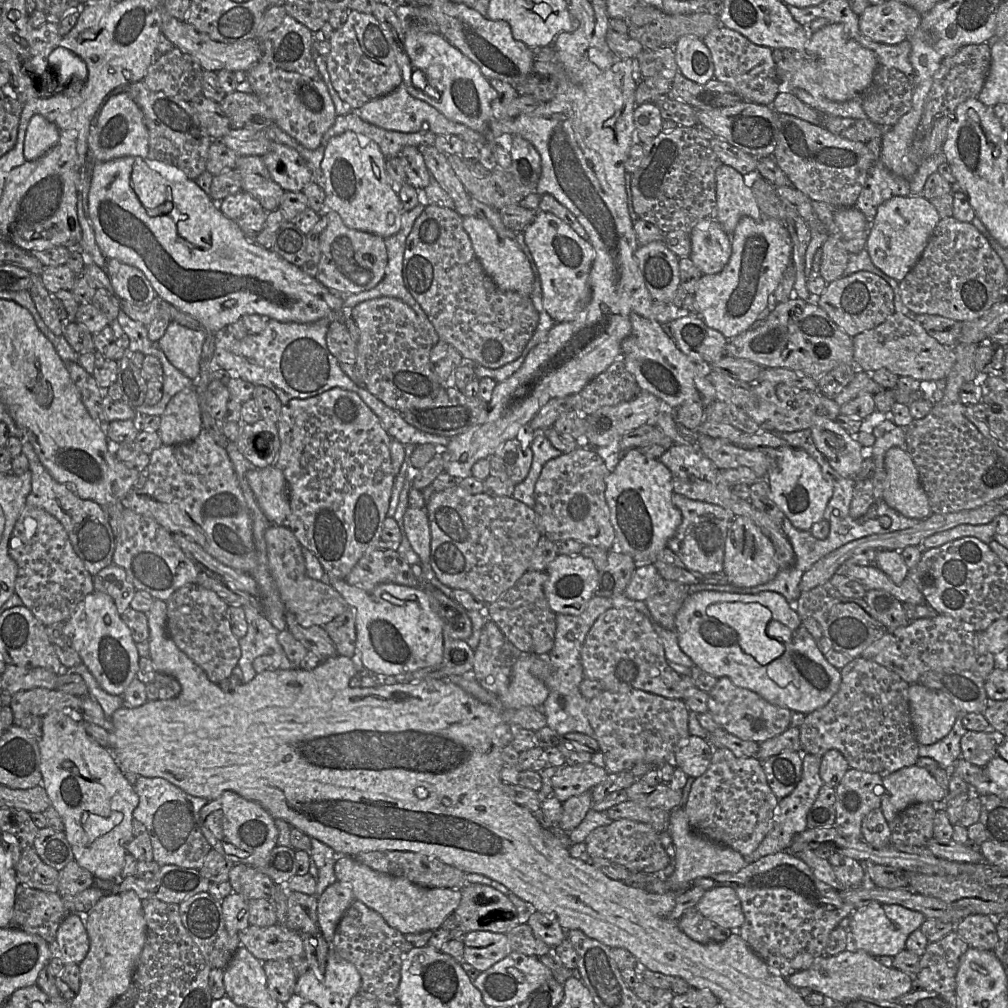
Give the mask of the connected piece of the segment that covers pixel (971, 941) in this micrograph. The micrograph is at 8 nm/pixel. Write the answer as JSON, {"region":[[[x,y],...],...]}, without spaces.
{"region":[[[971,914],[955,925],[955,931],[970,947],[993,951],[999,941],[996,924],[1001,917]]]}

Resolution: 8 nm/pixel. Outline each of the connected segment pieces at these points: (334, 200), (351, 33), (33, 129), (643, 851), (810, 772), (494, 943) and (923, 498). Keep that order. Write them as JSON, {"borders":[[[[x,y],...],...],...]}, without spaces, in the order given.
{"borders":[[[[353,131],[332,137],[325,148],[321,170],[326,213],[335,211],[347,227],[384,239],[400,230],[403,205],[387,173],[386,158],[374,141]]],[[[348,11],[347,20],[333,31],[329,43],[330,52],[325,61],[331,83],[352,110],[390,94],[402,83],[399,53],[403,48],[387,26],[372,14]]],[[[34,115],[27,127],[24,140],[24,157],[36,160],[53,148],[59,141],[57,126],[41,115]]],[[[631,819],[613,820],[606,826],[594,829],[585,839],[591,859],[605,858],[627,868],[630,872],[655,873],[665,869],[670,857],[651,825]]],[[[802,753],[802,761],[802,775],[798,785],[788,796],[779,799],[769,832],[751,854],[743,856],[746,864],[779,851],[789,851],[794,836],[807,829],[807,813],[824,783],[819,775],[821,757]]],[[[471,931],[465,934],[464,960],[484,972],[496,962],[510,954],[511,948],[507,936],[489,931]]],[[[890,448],[885,454],[884,465],[886,479],[883,498],[888,506],[908,518],[928,518],[932,514],[928,496],[906,450]]]]}

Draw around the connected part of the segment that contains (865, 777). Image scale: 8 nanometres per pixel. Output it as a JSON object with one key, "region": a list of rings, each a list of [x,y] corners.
{"region":[[[849,768],[835,788],[836,793],[836,817],[834,827],[843,836],[860,839],[861,824],[866,815],[880,808],[884,787],[882,777],[877,773],[865,772]]]}

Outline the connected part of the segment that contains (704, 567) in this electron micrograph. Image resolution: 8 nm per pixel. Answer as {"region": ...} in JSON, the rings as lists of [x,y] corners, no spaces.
{"region":[[[674,491],[672,502],[680,510],[682,522],[675,535],[669,539],[667,547],[692,571],[701,574],[722,573],[725,540],[736,515],[719,505],[693,500]]]}

